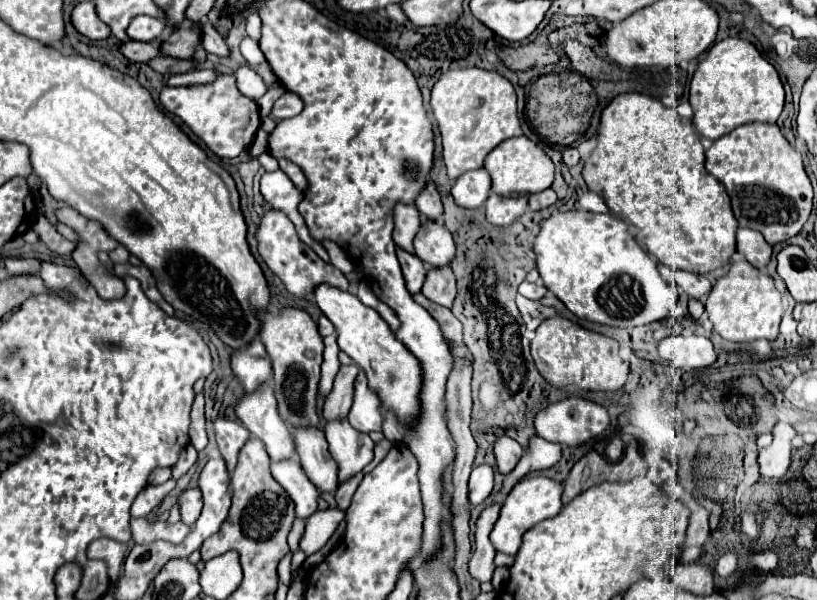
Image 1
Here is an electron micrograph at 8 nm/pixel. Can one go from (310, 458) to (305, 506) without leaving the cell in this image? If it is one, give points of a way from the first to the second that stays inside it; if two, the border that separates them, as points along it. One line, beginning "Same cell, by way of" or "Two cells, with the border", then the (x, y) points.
Two cells, with the border (296, 457), (302, 464), (302, 467), (304, 468), (304, 471), (306, 472), (308, 479), (318, 488), (318, 491), (320, 493)

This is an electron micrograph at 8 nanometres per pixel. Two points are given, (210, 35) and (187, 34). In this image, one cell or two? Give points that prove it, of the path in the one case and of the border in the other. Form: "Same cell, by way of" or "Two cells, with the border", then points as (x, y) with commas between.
Two cells, with the border (188, 22), (190, 25), (195, 25), (196, 27), (199, 27), (202, 36), (201, 45)

